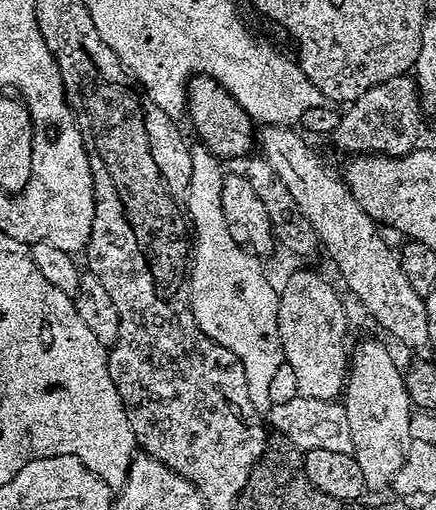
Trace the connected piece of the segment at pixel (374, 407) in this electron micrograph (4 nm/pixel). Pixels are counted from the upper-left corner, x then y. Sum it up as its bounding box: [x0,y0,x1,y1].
[343,340,411,492]

